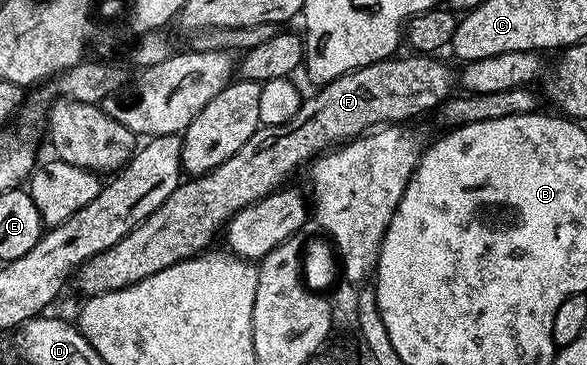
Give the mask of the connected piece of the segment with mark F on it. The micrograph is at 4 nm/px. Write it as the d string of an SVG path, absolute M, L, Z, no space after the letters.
M412 53L412 58L399 58L392 56L381 60L377 64L369 64L360 70L354 70L348 74L342 74L325 86L320 86L314 92L315 95L304 97L301 108L293 120L276 126L260 126L245 144L225 164L213 168L207 174L188 177L180 181L179 187L172 192L169 200L157 208L157 212L150 214L140 226L133 228L113 248L93 256L84 262L77 271L77 279L83 285L84 295L104 294L120 290L126 286L137 284L173 264L183 262L187 258L194 258L208 249L207 246L215 237L220 237L221 231L230 222L235 214L241 212L246 206L252 206L255 202L275 193L284 185L283 182L290 174L295 174L299 169L306 167L315 161L321 154L334 150L336 146L342 146L345 142L351 142L355 138L361 138L364 134L382 128L388 124L407 124L418 114L427 114L438 111L439 107L452 97L456 89L457 78L443 62L438 62L438 57L428 56L423 53Z

